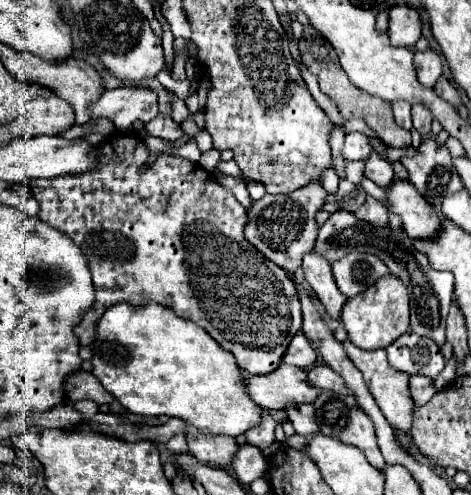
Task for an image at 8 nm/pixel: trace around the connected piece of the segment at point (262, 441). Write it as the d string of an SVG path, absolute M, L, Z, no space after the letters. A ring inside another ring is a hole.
M264 410L262 424L256 426L256 428L252 428L252 430L248 430L246 438L248 438L250 444L254 444L258 448L266 448L266 446L270 446L274 442L274 428L276 428L274 418L270 416L268 410Z

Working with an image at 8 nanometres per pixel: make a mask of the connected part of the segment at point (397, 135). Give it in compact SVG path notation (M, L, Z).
M306 24L306 26L304 26L302 38L300 38L300 52L302 52L302 60L304 60L304 64L308 66L308 70L318 76L320 88L338 104L338 110L342 112L342 116L344 116L346 120L350 120L350 118L362 118L362 120L382 138L382 142L386 142L386 144L392 146L392 148L406 148L406 146L410 146L410 132L404 130L404 128L400 128L400 126L394 122L390 102L380 100L380 98L374 98L374 96L362 92L360 88L356 88L356 86L348 80L346 72L342 70L334 48L328 44L328 40L324 40L324 36L320 36L318 32L314 32L312 24Z

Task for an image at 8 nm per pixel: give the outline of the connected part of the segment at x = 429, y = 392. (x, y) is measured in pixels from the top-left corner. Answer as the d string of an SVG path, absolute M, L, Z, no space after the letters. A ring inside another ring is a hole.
M412 376L410 378L410 392L412 392L414 402L418 406L424 406L436 394L434 380L428 380L426 376Z

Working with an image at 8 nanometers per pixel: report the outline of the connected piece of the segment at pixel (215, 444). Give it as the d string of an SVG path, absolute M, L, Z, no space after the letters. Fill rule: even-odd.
M198 430L188 432L188 448L202 462L216 468L232 464L232 456L238 452L238 444L228 436L206 436Z

